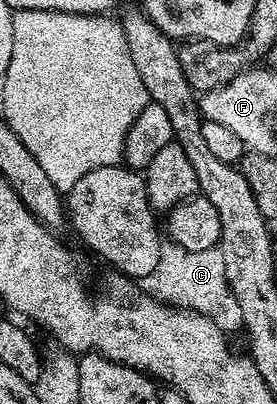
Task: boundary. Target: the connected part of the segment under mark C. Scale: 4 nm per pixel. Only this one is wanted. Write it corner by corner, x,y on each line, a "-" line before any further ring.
163,242
159,262
151,274
139,280
139,288
147,297
177,308
195,310
211,319
223,333
233,335
242,329
243,315
240,305
232,295
224,272
224,255
219,246
203,251
188,251
178,244

